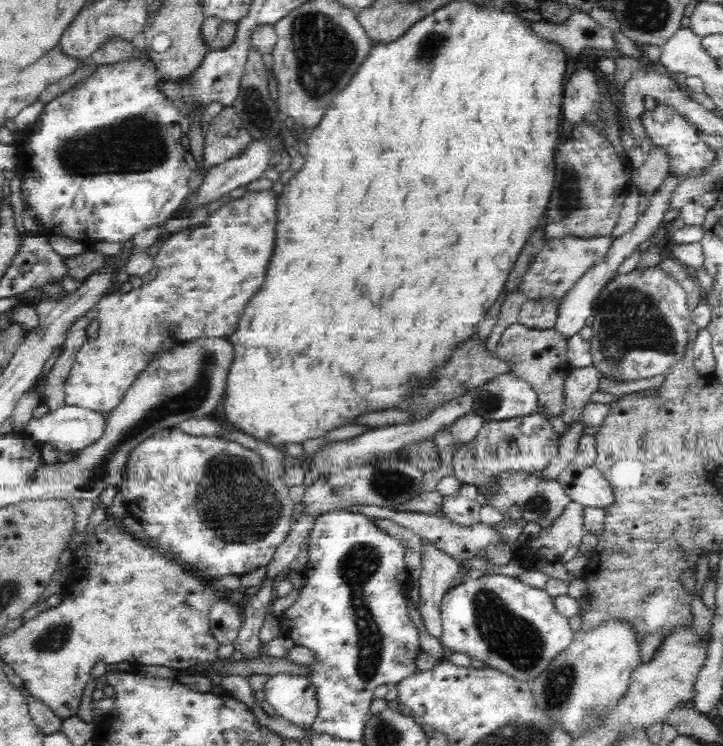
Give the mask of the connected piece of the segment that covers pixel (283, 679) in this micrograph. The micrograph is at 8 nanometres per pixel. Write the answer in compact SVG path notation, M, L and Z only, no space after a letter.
M272 674L264 684L264 694L278 716L296 728L311 728L318 714L318 701L306 676Z

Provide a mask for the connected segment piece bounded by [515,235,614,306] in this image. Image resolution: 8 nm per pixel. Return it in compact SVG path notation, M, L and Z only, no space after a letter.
M610 235L592 238L577 238L576 236L550 238L531 260L526 272L519 278L515 286L516 293L525 297L527 301L550 301L559 306L577 285L578 280L584 276L586 270L602 261L613 243L614 238Z

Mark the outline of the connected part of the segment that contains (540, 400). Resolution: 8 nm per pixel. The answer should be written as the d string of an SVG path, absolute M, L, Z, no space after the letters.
M523 324L508 326L497 344L496 356L510 366L514 373L527 382L537 394L537 410L548 418L561 418L564 414L564 380L573 368L568 364L567 340L554 328L550 330L532 330Z

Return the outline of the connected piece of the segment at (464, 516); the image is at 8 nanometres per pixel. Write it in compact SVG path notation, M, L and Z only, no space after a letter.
M463 483L457 493L446 495L442 499L442 514L460 528L478 524L480 508L477 487L468 483Z

